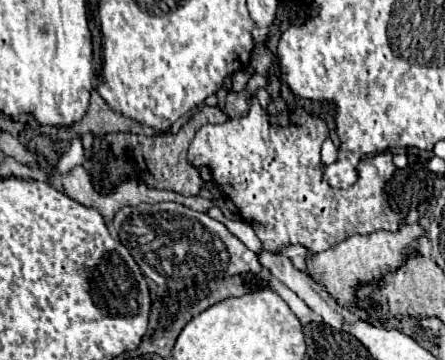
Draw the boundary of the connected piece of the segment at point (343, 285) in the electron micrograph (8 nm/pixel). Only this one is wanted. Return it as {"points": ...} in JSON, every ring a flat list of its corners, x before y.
{"points":[[405,225,395,233,389,231,377,231,371,235,353,235,341,243,337,243,337,247,331,247,327,251,321,251,317,255,307,255,307,269,305,273,319,283,321,287,325,287,325,291,329,291,329,295,333,295,333,299,337,299,337,303,341,303,341,307,345,309,355,309,355,293,353,293,353,285,359,279,381,279,381,275,389,269,397,269,403,265,405,257,403,251,413,247,413,241,417,237,423,235,423,229,419,225]]}

